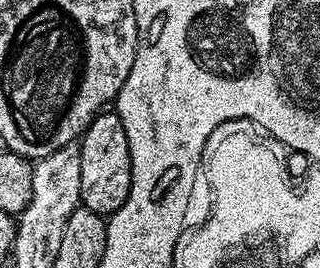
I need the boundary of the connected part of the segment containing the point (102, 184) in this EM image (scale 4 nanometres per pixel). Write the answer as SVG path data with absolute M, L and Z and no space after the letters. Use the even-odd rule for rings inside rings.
M105 110L95 117L79 143L83 162L81 204L87 210L95 210L95 214L108 218L123 206L123 202L127 202L127 194L131 190L131 154L123 122L116 111Z

